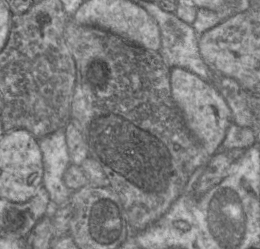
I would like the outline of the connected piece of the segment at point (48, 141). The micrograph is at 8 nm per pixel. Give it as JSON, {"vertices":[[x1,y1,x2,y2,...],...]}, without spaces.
{"vertices":[[64,129,38,139,43,158,42,187,58,206,70,203,72,192,64,183,64,174,71,164]]}

